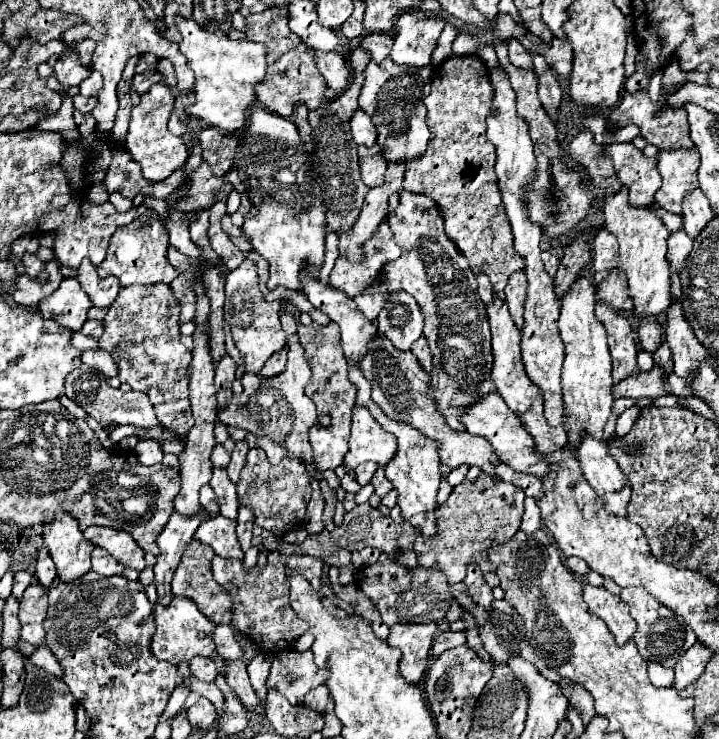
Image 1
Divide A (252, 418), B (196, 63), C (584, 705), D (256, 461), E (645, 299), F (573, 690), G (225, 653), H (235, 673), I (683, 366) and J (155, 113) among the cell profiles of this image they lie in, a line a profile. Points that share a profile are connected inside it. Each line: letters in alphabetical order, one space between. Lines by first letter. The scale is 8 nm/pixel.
A
B
C F
D
E
G
H
I
J

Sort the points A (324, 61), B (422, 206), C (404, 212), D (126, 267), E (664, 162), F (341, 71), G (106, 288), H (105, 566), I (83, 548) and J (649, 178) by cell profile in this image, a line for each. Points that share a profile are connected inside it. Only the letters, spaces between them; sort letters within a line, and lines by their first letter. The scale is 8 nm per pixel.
A F
B C
D
E
G
H
I
J

